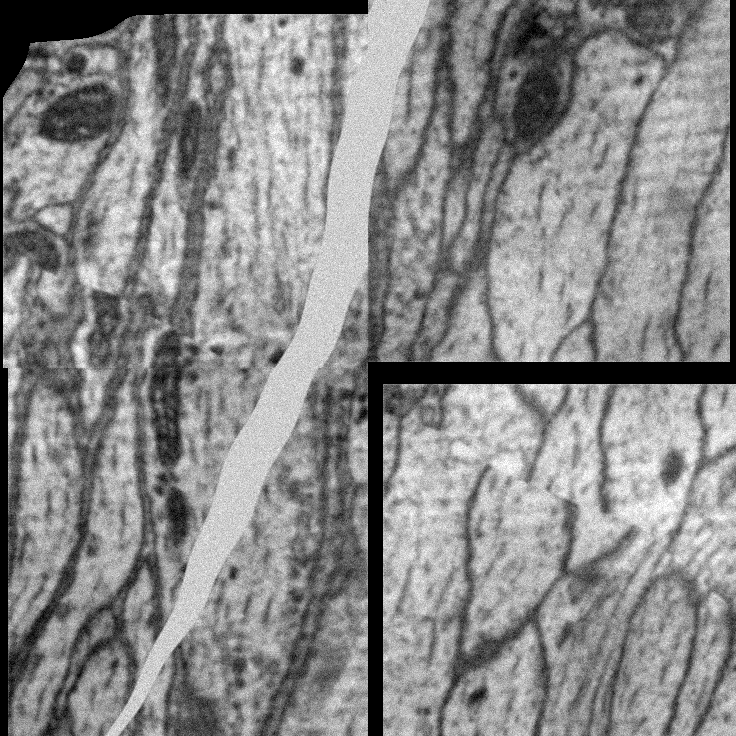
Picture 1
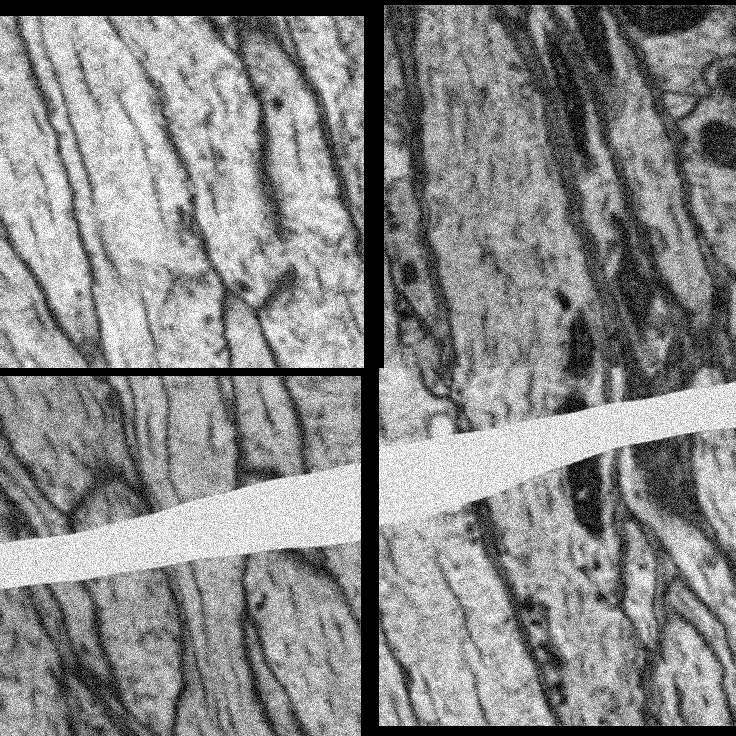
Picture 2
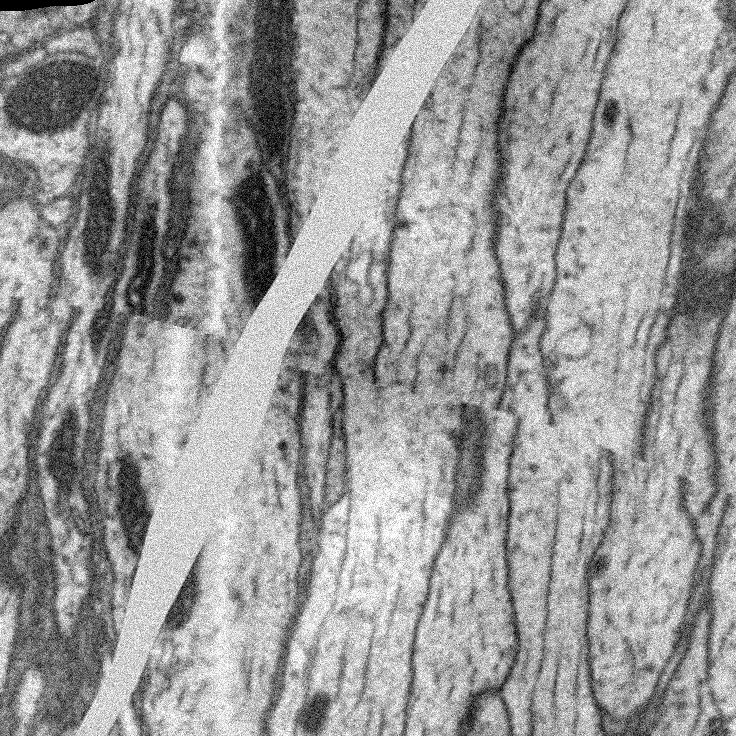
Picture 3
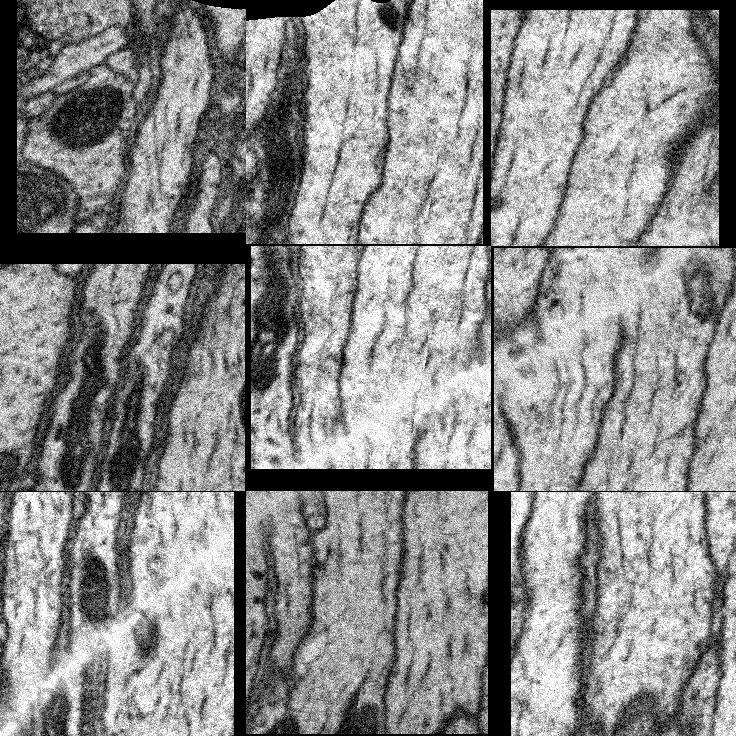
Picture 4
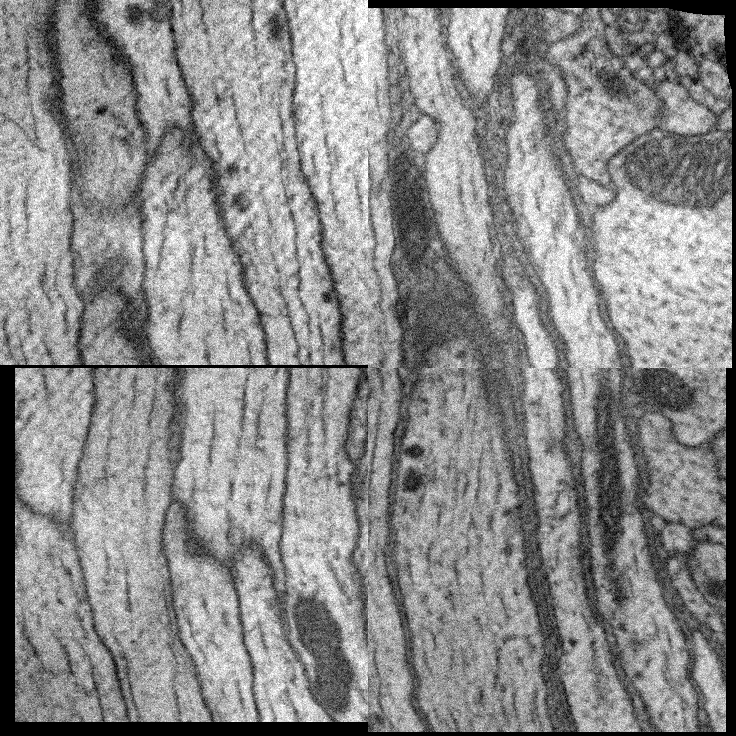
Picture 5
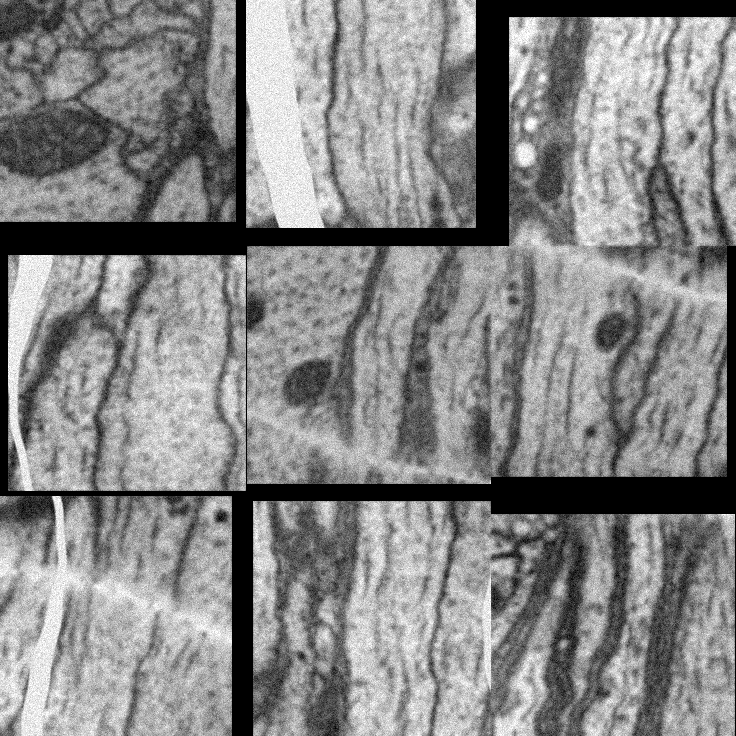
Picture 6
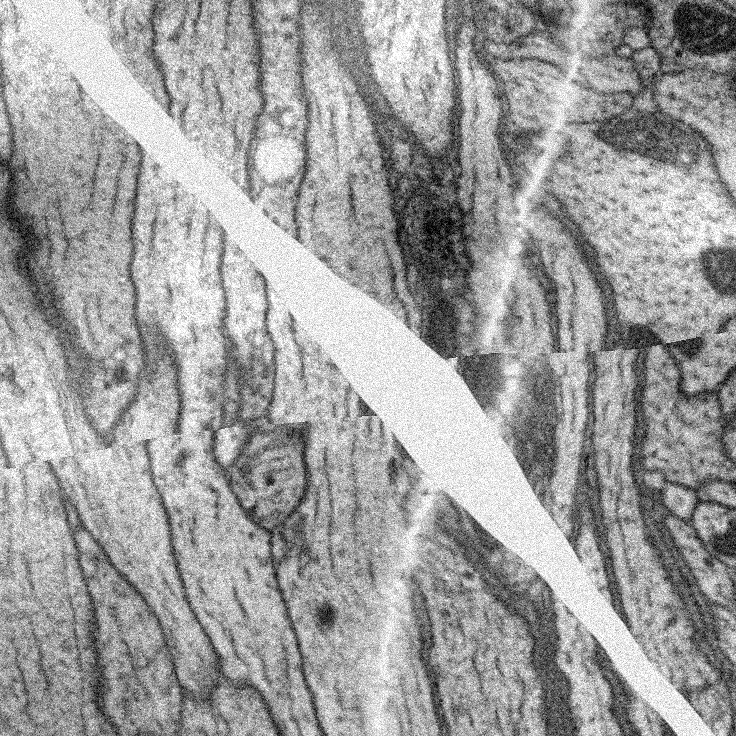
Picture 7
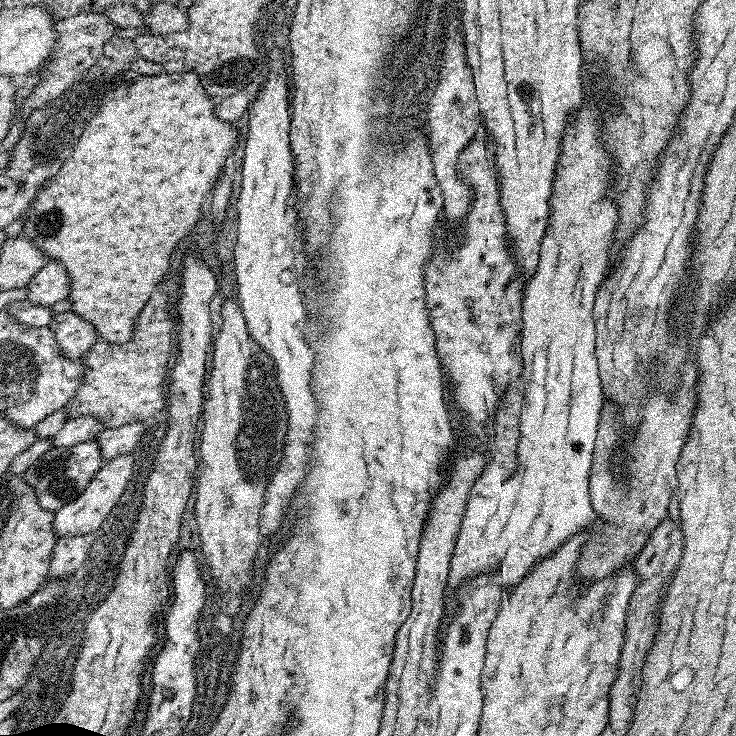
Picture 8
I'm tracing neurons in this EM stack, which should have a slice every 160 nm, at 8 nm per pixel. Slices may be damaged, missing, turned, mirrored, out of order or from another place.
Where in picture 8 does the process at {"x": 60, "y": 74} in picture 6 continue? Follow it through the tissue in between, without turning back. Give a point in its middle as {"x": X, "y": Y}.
{"x": 167, "y": 18}

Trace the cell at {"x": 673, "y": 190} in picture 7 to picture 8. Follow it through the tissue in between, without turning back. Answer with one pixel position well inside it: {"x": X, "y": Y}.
{"x": 136, "y": 185}

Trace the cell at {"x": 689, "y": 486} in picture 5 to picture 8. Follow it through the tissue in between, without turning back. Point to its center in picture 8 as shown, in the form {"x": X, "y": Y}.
{"x": 123, "y": 384}

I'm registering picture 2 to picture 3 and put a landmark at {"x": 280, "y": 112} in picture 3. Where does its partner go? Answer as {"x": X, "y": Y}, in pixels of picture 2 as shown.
{"x": 406, "y": 20}

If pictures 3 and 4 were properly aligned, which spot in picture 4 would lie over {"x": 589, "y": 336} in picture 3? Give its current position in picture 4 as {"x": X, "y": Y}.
{"x": 543, "y": 407}

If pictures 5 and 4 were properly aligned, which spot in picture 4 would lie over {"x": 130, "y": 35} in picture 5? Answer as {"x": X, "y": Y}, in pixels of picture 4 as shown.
{"x": 543, "y": 125}

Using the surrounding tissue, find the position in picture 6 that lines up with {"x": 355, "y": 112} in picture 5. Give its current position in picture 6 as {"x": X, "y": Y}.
{"x": 381, "y": 619}

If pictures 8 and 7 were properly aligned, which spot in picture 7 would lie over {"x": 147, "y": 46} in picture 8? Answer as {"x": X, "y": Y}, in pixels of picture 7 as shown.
{"x": 599, "y": 98}

